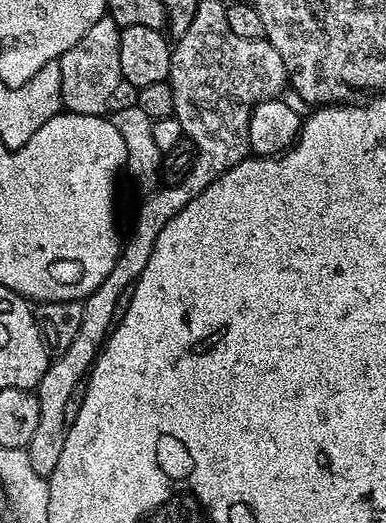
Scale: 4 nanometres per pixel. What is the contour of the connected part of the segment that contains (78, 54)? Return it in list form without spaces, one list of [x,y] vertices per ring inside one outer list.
[[[105,16],[77,40],[69,52],[59,57],[61,68],[61,96],[63,105],[73,114],[103,114],[106,106],[110,104],[111,97],[118,92],[123,82],[121,72],[121,40],[119,31],[121,27]]]

